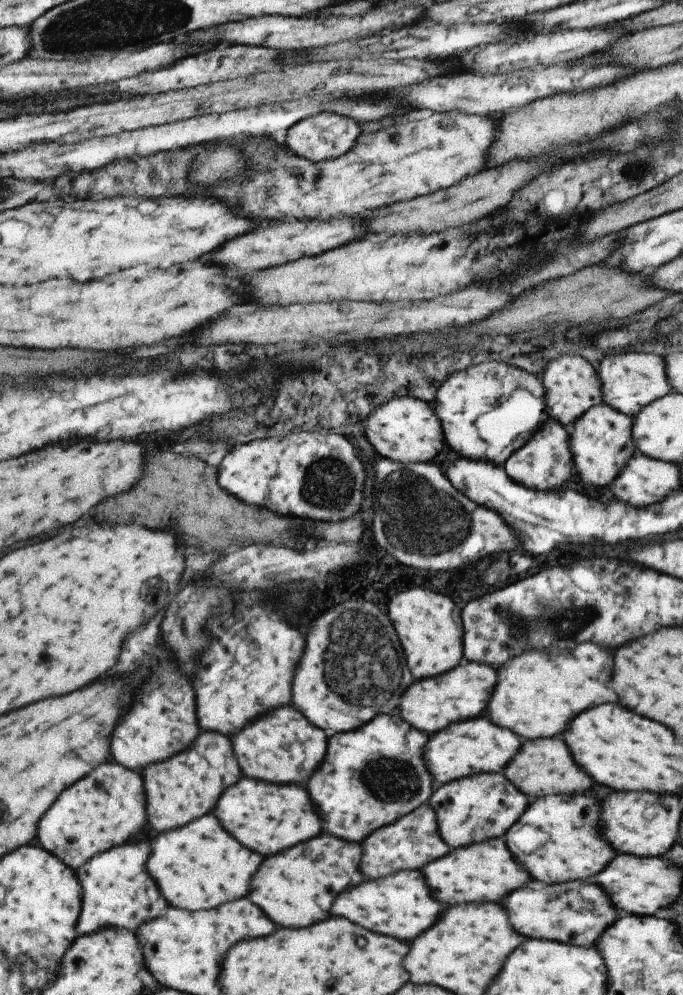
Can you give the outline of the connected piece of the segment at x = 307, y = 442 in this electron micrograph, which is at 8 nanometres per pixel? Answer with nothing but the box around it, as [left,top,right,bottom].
[217,431,366,520]

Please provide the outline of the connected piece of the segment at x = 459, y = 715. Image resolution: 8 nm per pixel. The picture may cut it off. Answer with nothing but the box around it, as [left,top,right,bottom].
[395,661,498,736]

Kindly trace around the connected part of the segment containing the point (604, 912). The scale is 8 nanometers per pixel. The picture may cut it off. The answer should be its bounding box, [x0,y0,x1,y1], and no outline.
[504,879,622,947]

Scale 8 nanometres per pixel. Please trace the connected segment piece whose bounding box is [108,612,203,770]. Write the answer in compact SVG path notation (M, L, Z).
M160 612L144 628L136 630L122 646L120 662L108 670L108 676L132 672L132 686L138 690L132 710L116 726L112 738L114 760L130 770L142 770L152 762L172 758L176 752L190 748L203 731L196 716L196 700L190 682L176 670L170 652L162 650L158 644L162 616Z

